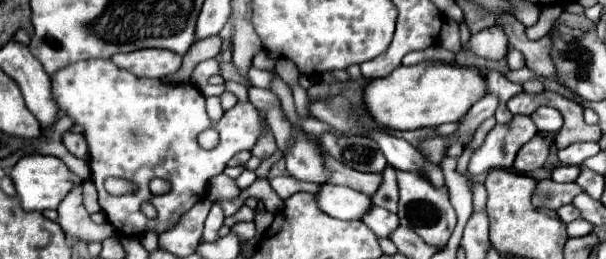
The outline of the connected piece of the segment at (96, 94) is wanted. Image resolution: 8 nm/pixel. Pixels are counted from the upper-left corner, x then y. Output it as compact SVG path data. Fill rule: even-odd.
M91 58L91 60L81 60L75 62L63 70L59 70L57 74L51 76L53 82L53 94L55 100L59 104L59 108L75 118L75 124L81 124L85 128L85 138L89 144L89 166L91 166L91 180L97 186L99 192L99 204L101 210L107 214L107 220L115 226L115 230L123 236L137 236L149 230L155 232L165 232L171 226L177 224L177 220L191 210L193 204L197 204L201 200L201 196L205 196L207 184L213 176L221 174L227 166L227 162L241 150L253 150L255 142L259 140L259 136L265 132L265 124L263 118L259 114L259 110L255 106L251 106L251 102L237 102L229 112L225 112L221 116L219 122L211 122L211 118L207 116L205 110L205 98L199 92L197 86L193 86L191 82L185 84L167 84L161 80L147 80L147 78L137 78L135 74L117 68L111 60L99 60L99 58ZM207 128L215 128L219 130L221 142L217 148L213 150L203 150L197 144L197 136L199 132L207 130ZM115 176L115 178L125 178L129 182L135 184L135 190L123 196L113 196L103 188L105 178ZM153 178L165 178L171 182L171 192L163 194L163 196L155 196L149 190L149 182ZM141 204L153 204L157 210L157 218L149 220L143 212L141 212Z

